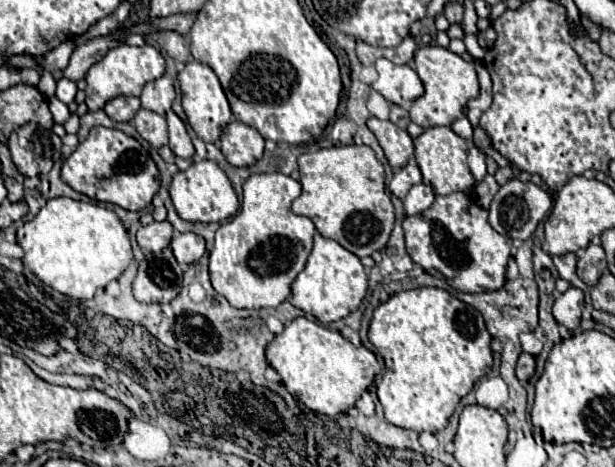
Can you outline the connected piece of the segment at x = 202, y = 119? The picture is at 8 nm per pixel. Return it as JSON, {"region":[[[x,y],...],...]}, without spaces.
{"region":[[[190,61],[178,73],[178,83],[180,83],[180,91],[182,91],[182,107],[184,107],[184,113],[188,117],[190,127],[196,131],[198,137],[202,137],[202,141],[218,143],[222,129],[232,119],[232,109],[230,109],[230,103],[222,91],[222,85],[220,85],[216,73],[208,65],[202,65],[198,61]]]}

